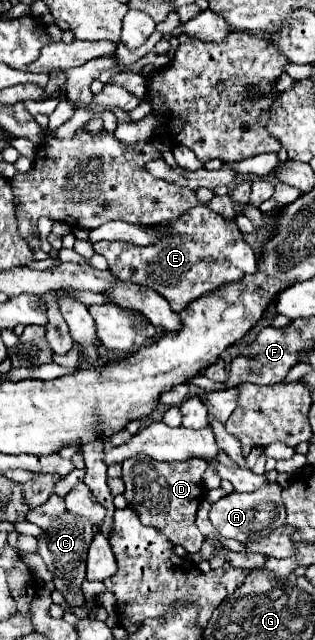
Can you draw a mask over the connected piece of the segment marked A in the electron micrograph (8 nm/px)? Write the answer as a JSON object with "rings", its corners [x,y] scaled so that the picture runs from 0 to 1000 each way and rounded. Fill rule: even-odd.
{"rings":[[[851,755],[806,770],[756,770],[737,767],[724,777],[686,783],[667,795],[667,814],[717,842],[749,842],[762,848],[781,845],[825,845],[851,839],[870,827],[895,823],[908,814],[908,795],[889,777],[895,761],[883,755]]]}

